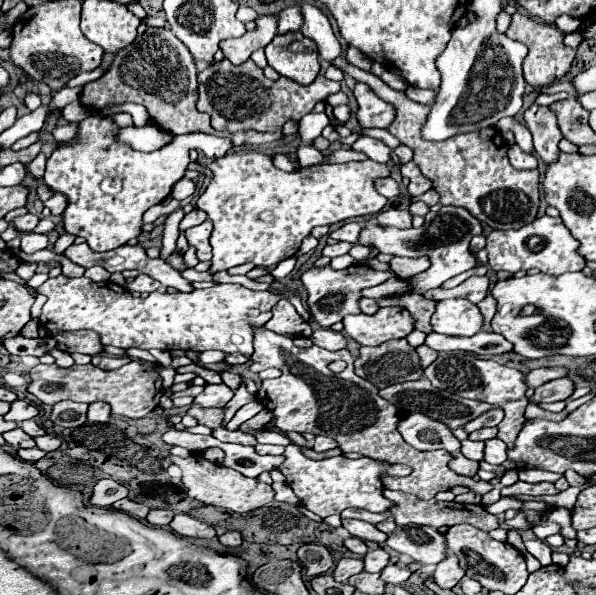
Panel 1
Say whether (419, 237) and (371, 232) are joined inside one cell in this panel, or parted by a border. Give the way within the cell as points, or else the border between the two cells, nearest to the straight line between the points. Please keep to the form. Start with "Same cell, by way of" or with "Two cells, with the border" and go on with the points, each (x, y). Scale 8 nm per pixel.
Same cell, by way of (395, 235)

